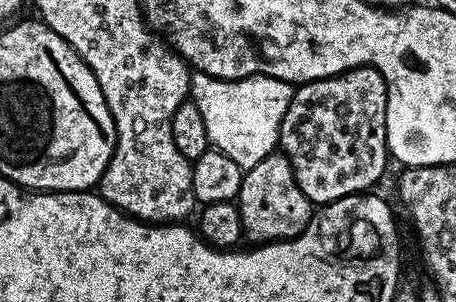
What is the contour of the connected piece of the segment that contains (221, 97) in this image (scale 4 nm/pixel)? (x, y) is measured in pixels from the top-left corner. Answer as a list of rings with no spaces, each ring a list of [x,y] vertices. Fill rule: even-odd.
[[[194,71],[189,82],[189,96],[199,106],[199,114],[203,114],[203,123],[207,126],[207,138],[216,151],[227,154],[231,162],[241,169],[247,169],[263,162],[267,154],[278,147],[281,138],[281,123],[287,110],[293,105],[294,85],[285,80],[270,76],[248,76],[242,80],[220,80],[209,76],[206,72]]]

